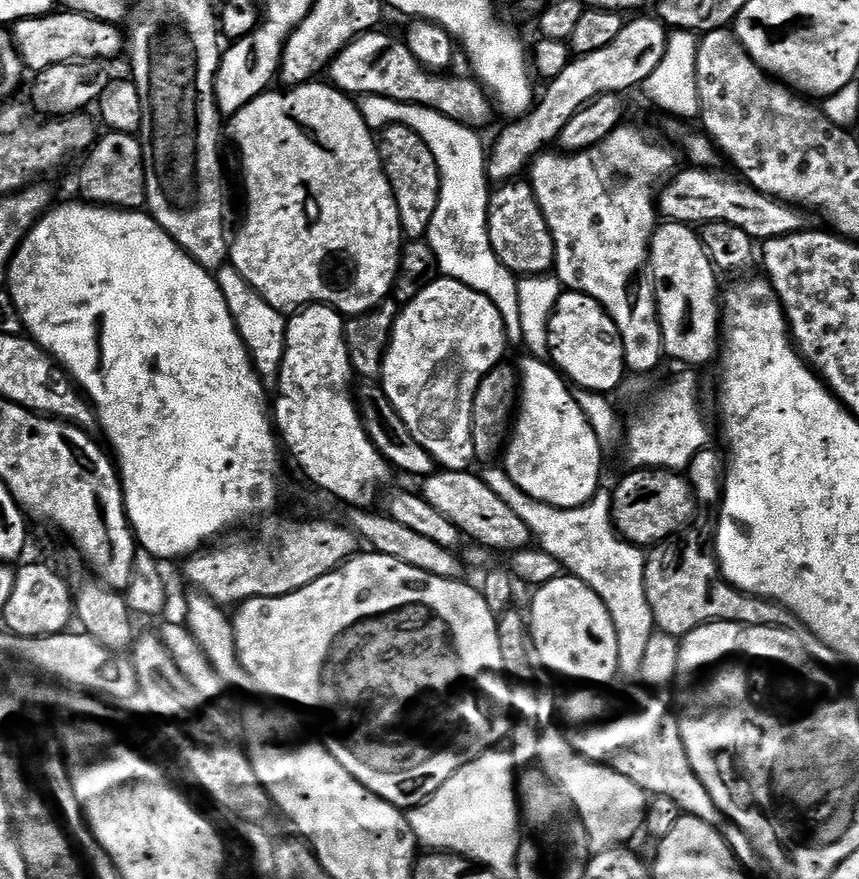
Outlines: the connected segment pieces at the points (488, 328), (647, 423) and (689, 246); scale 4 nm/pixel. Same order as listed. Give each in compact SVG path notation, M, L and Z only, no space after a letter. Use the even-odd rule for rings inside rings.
M438 278L434 282L430 282L430 286L426 286L426 290L422 290L422 294L418 294L410 303L401 307L400 316L396 319L396 325L394 326L392 337L388 343L388 349L384 355L382 387L386 398L394 406L394 410L398 410L402 422L406 422L406 430L410 430L414 442L418 442L418 446L422 446L422 450L430 453L432 459L436 461L441 469L449 472L467 472L473 467L472 464L476 460L474 438L472 437L474 394L478 394L478 386L482 386L482 378L486 378L486 374L490 374L490 370L494 370L502 363L505 359L504 351L508 352L509 348L506 326L503 324L502 314L499 313L498 307L486 294L482 294L476 289L471 289L470 286L466 286L460 281L449 278Z
M695 369L682 370L674 381L662 389L658 402L652 403L628 428L624 448L628 451L628 468L665 468L683 473L690 466L694 454L709 447L710 430L698 402L700 378Z
M664 222L657 227L656 233L652 235L652 245L648 247L648 266L652 270L652 289L656 291L656 309L660 315L660 329L662 330L662 338L664 339L664 354L670 361L681 360L684 366L699 366L698 364L708 364L717 359L718 345L722 340L722 288L716 285L716 276L718 277L718 269L713 264L711 257L703 246L701 233L695 227L687 224L674 224Z

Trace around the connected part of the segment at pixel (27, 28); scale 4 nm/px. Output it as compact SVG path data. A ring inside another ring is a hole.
M53 10L46 16L35 16L18 20L10 28L12 41L16 43L16 49L20 55L20 61L24 63L29 73L35 74L46 70L50 66L69 64L72 60L99 60L112 62L116 55L123 53L126 48L126 36L117 25L107 24L101 20L90 18L81 12L69 12L67 10Z

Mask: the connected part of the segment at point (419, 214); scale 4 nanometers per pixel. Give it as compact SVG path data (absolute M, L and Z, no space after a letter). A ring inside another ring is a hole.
M392 124L383 129L378 136L378 147L380 161L384 163L384 173L398 206L400 229L408 240L425 239L439 204L440 174L434 154L426 146L426 142L406 125Z

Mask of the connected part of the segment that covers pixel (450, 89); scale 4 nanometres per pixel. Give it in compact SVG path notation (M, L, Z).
M381 30L364 33L351 42L326 69L327 79L332 87L340 89L341 93L353 98L366 96L384 96L398 102L421 104L441 112L454 122L471 126L476 130L482 129L494 117L494 101L489 93L484 91L484 85L475 78L452 76L453 74L437 74L423 68L410 54L403 39L387 36Z

